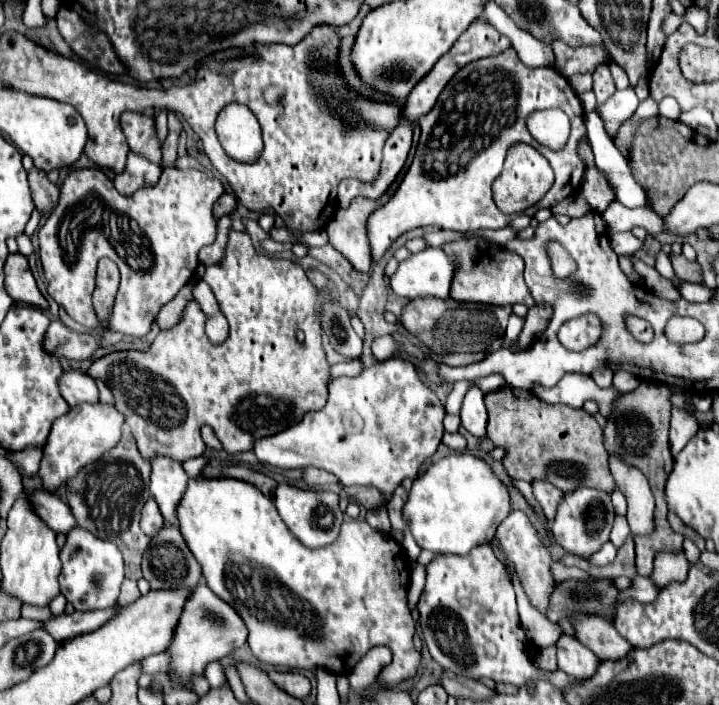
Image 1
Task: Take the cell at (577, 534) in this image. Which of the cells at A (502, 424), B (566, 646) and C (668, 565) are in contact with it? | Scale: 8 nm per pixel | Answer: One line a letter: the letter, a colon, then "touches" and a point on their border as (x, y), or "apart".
A: touches (589, 487)
B: apart
C: apart

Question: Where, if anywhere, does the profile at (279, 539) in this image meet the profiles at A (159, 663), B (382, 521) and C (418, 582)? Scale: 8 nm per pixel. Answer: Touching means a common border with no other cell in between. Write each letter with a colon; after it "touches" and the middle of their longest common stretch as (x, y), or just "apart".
A: apart
B: touches (373, 527)
C: touches (408, 588)

